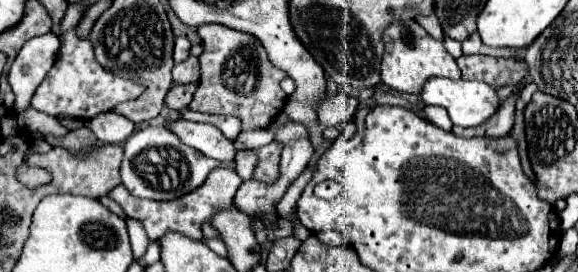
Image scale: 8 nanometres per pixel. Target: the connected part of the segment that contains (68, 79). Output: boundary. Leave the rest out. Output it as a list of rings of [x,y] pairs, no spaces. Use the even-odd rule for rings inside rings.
[[[71,30],[65,34],[65,44],[61,46],[61,50],[57,54],[57,62],[49,70],[49,74],[45,76],[41,86],[37,88],[37,92],[31,100],[31,106],[35,110],[49,114],[49,116],[53,116],[53,114],[55,116],[57,114],[75,114],[75,118],[89,120],[89,118],[93,118],[91,114],[107,112],[119,102],[137,98],[141,92],[143,92],[141,84],[113,76],[109,70],[103,70],[93,56],[93,46],[89,42],[89,38],[81,40]]]

